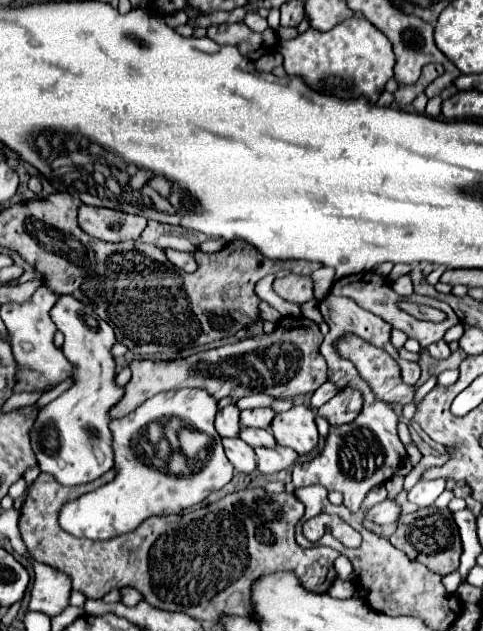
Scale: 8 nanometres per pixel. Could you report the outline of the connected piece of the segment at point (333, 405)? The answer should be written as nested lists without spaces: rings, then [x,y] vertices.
[[[346,387],[340,389],[340,393],[334,399],[330,399],[326,405],[322,405],[316,413],[324,417],[330,425],[344,425],[344,423],[352,423],[358,417],[362,405],[364,405],[362,393]]]

